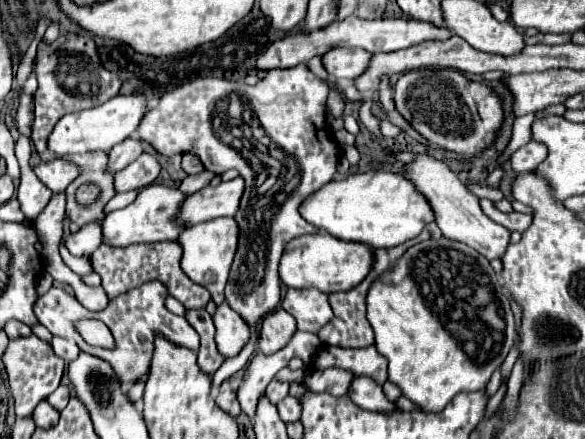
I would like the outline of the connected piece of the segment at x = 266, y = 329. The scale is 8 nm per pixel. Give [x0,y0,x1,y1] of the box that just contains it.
[258,307,296,355]

